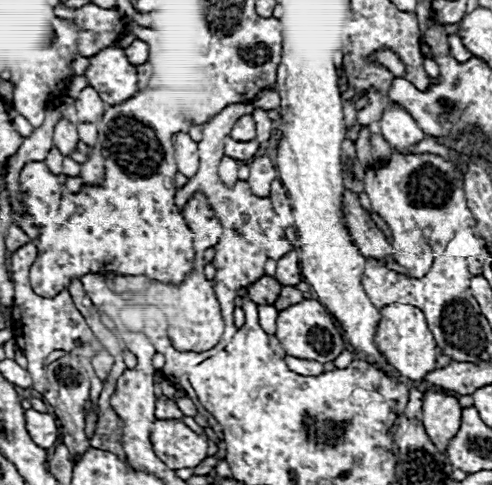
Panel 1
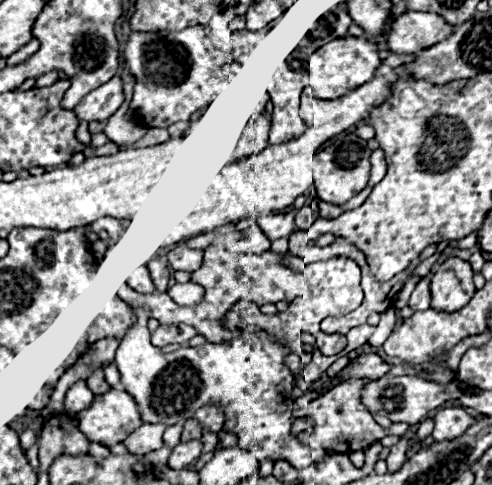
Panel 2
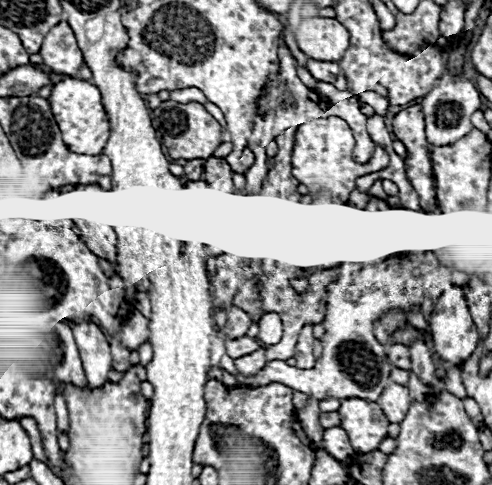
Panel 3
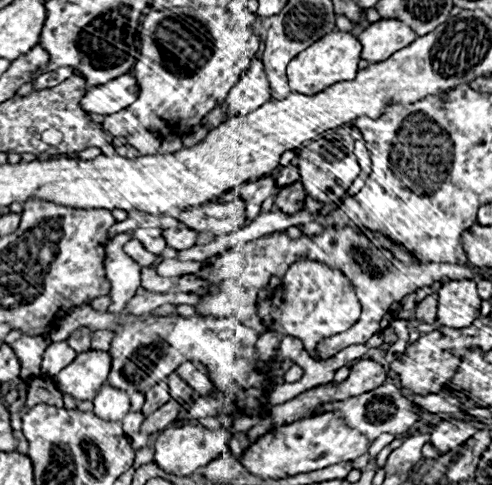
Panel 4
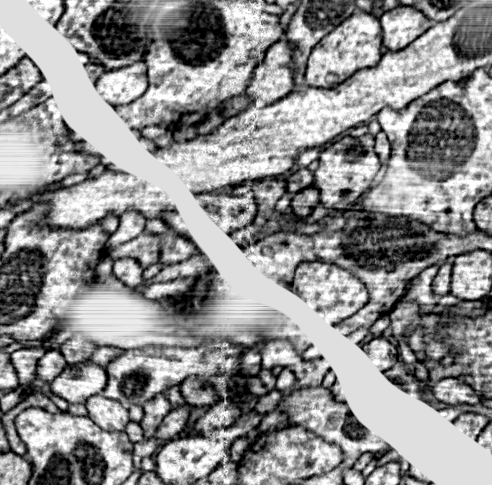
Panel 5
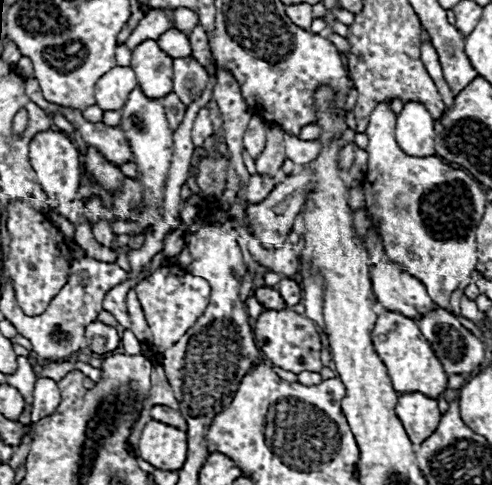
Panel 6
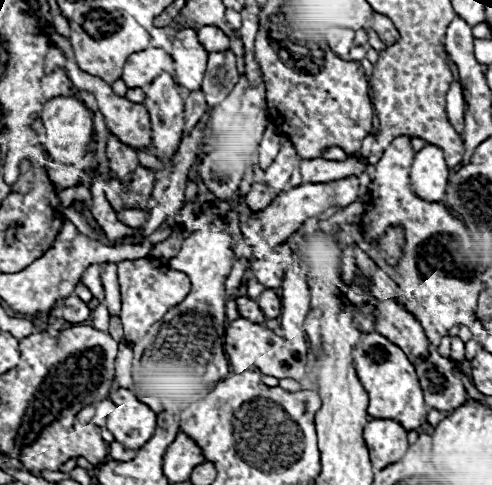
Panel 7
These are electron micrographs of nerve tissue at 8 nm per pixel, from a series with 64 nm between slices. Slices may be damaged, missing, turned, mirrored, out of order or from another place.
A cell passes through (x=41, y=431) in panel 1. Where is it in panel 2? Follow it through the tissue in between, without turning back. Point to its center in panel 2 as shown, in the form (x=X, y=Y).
(x=451, y=424)

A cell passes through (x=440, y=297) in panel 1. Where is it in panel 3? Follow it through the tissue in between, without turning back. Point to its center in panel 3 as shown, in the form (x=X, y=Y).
(x=35, y=136)

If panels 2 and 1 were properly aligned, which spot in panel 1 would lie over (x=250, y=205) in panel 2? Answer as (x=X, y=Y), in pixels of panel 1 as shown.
(x=309, y=240)

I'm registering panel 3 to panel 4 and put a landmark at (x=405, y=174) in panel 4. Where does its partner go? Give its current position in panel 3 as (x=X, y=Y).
(x=199, y=55)

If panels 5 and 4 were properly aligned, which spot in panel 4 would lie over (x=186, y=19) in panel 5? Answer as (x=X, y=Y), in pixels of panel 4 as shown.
(x=176, y=26)

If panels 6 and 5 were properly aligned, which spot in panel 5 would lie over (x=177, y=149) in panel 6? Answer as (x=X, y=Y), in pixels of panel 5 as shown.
(x=148, y=345)

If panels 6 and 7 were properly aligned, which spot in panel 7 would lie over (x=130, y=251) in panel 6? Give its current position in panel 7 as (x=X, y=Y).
(x=121, y=230)

